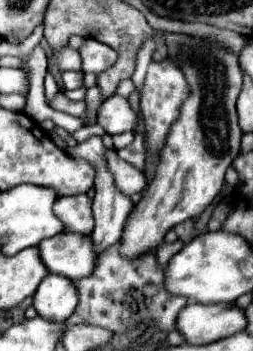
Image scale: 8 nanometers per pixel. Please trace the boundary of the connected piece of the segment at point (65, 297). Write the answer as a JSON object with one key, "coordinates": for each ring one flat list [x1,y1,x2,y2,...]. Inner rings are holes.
{"coordinates":[[50,274,34,294,34,308,50,322,66,322,78,304,78,292,70,278]]}

